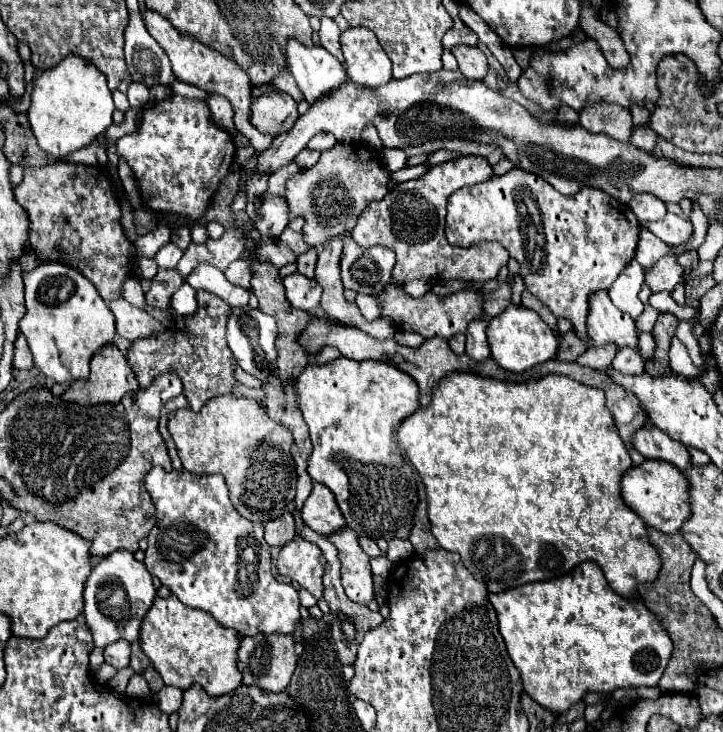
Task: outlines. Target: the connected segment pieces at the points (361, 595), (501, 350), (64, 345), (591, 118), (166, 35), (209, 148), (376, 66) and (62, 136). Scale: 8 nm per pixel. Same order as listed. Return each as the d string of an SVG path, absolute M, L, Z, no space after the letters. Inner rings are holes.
M344 527L328 535L328 541L338 549L338 559L342 563L342 585L346 589L346 595L352 601L368 605L368 601L374 599L372 569L370 557L360 549L358 535L350 527Z
M508 305L498 317L490 319L488 341L490 341L492 357L496 359L496 363L516 373L556 357L556 351L558 351L558 339L554 331L540 319L536 311L526 309L522 305Z
M58 261L40 263L32 271L22 273L22 279L26 313L18 325L34 355L34 365L56 383L88 379L92 355L112 343L116 335L108 305L80 271Z
M588 105L580 113L580 125L590 133L606 133L618 141L628 141L628 133L632 133L630 111L620 105Z
M146 9L144 13L144 21L146 21L146 29L148 33L160 43L160 47L166 51L166 55L170 57L170 63L172 63L172 71L176 75L178 81L184 81L184 83L190 83L190 85L196 85L208 93L218 93L218 95L224 95L230 103L232 103L232 109L234 109L234 125L236 129L246 135L254 149L260 153L260 151L266 151L274 137L271 135L265 135L260 133L255 127L250 125L248 121L248 111L250 111L250 89L252 89L252 83L250 83L250 77L228 57L224 57L222 53L202 45L198 39L182 33L178 29L174 29L174 25L162 17L160 13L152 11L152 9Z
M170 95L168 99L162 99L156 105L144 107L138 129L118 139L116 153L130 165L142 191L144 205L150 211L164 215L178 215L186 221L196 221L206 213L218 183L228 173L234 161L236 147L232 143L232 137L224 129L216 127L216 123L212 121L212 113L206 101L196 101L182 95Z
M348 27L340 35L340 45L350 81L366 87L380 87L392 79L390 59L370 29Z
M70 53L60 65L38 73L32 85L32 103L26 115L40 149L50 157L66 157L80 147L90 145L92 139L110 127L114 113L112 93L106 85L106 77L92 61Z

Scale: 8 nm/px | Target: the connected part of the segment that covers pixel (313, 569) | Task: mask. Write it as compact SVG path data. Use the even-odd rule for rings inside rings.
M294 537L280 549L276 567L280 575L290 577L300 587L308 589L316 599L322 597L324 555L314 543L308 543L302 537Z

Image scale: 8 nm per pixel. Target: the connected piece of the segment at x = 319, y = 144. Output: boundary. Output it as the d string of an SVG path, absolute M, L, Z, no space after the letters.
M316 133L316 135L310 139L308 149L324 151L324 149L330 149L334 143L336 143L336 137L332 137L332 133Z

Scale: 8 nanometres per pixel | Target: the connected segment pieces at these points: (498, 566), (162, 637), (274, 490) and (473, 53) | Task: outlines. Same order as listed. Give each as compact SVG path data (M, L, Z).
M456 371L442 377L442 381L438 381L438 385L432 391L430 405L408 415L400 423L396 437L402 449L406 451L410 463L422 477L426 499L428 499L428 519L430 519L436 541L440 543L440 547L448 551L456 551L462 559L462 565L476 579L484 581L490 593L500 593L504 589L514 589L518 585L532 583L532 581L564 577L574 569L574 565L586 559L594 559L598 563L608 585L620 595L628 595L628 597L638 595L636 581L652 581L652 577L656 577L656 565L660 565L660 557L656 557L656 551L652 549L652 545L648 545L648 539L644 537L644 529L646 529L644 521L622 501L622 495L618 489L624 471L632 467L632 459L628 455L624 441L618 435L612 413L608 413L604 391L600 393L600 389L582 385L564 375L546 375L542 379L528 381L528 383L506 383L506 381L496 381L492 377L482 377L476 373Z
M170 595L168 599L156 597L140 627L140 647L152 667L160 673L162 681L180 689L200 683L210 697L220 697L242 685L240 671L236 669L238 645L240 635L234 629L216 625L206 611L186 607L176 599L176 595Z
M220 395L220 397L214 397L210 399L198 413L194 413L190 407L188 409L178 409L174 413L170 413L168 417L168 431L176 443L176 449L178 449L178 457L182 459L182 467L190 473L220 473L224 479L226 479L226 485L228 485L228 491L230 491L230 501L236 505L236 511L242 513L248 521L260 521L260 523L266 523L266 521L272 521L276 517L280 517L284 511L286 511L286 505L290 501L294 501L296 497L296 465L292 461L292 455L290 455L290 445L292 445L292 435L288 433L288 429L276 421L272 421L268 415L266 415L266 409L254 401L254 399L246 399L246 397L240 397L240 395Z
M456 45L452 49L452 55L458 61L458 69L462 69L462 75L468 79L482 79L488 73L488 63L484 53L478 47L470 45Z

